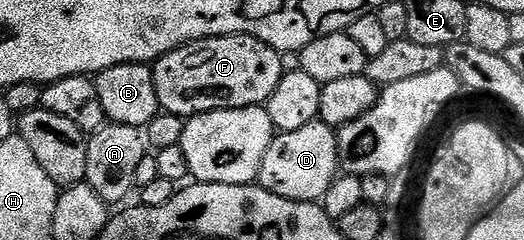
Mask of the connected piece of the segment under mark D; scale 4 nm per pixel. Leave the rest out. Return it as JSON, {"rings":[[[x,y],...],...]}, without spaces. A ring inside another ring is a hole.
{"rings":[[[319,121],[302,125],[302,129],[279,132],[270,149],[266,149],[266,157],[262,157],[259,186],[290,201],[315,203],[323,200],[341,170],[336,133],[337,128]]]}

